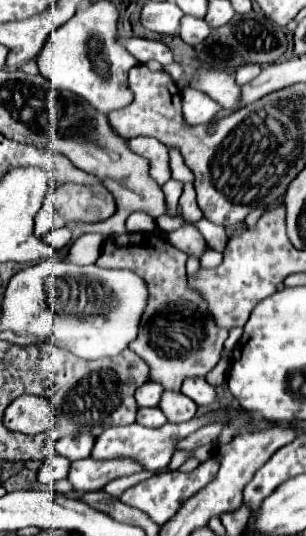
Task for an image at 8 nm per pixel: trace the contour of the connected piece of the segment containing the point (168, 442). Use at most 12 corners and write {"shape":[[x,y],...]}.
{"shape":[[221,412],[153,430],[111,426],[91,450],[95,460],[131,458],[145,470],[169,466],[177,442]]}

